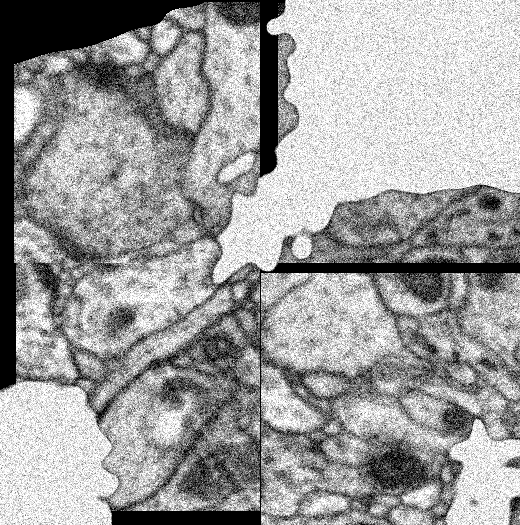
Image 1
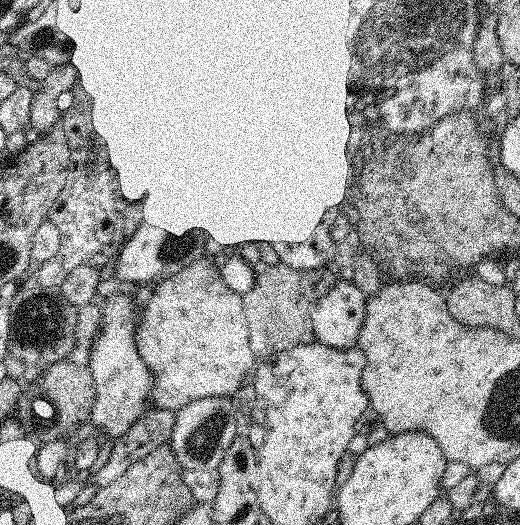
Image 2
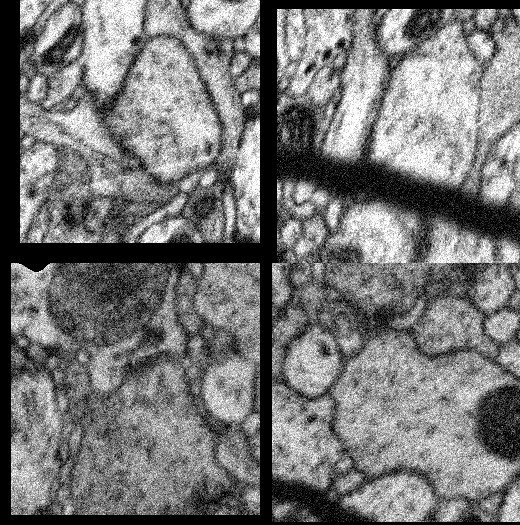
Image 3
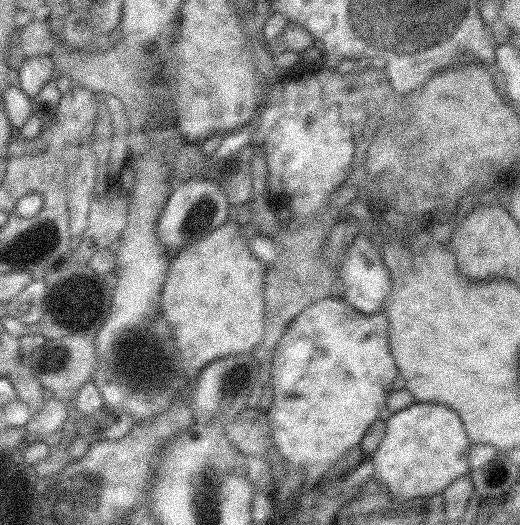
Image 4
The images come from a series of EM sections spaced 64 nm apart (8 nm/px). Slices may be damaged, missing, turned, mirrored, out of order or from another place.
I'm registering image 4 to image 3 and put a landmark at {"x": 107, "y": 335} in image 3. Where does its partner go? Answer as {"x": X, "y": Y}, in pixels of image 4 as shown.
{"x": 409, "y": 44}

